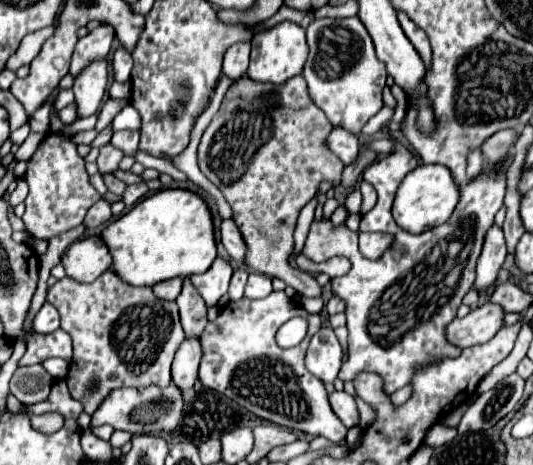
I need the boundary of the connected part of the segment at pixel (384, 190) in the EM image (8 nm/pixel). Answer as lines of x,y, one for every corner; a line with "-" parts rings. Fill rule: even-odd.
392,140
392,144
394,144
392,152
388,156
384,156
382,160
376,160
374,164
370,164
362,174
362,178
376,188
378,202
360,220
360,232
390,232
390,234
394,234
396,240
394,240
392,248
380,260
368,260
358,250
358,234
350,232
346,226
332,228
330,220
328,222
326,220
312,222
310,234
308,234
304,248
302,248
302,254
314,262
328,260
334,254
346,256
350,260
350,264
352,264
350,272
340,278
330,280
332,296
338,296
340,300
346,302
344,314
348,320
346,326
348,326
348,354
350,354
350,358
342,366
340,378
344,380
344,376
356,376
360,370
372,370
384,378
384,388
388,394
410,384
414,374
418,370
426,368
426,364
438,364
438,360
452,358
452,356
460,354
460,348
446,344
444,328
446,328
446,324
450,324
450,320
456,318
456,310
462,304
462,296
474,284
476,260
482,252
486,232
494,224
496,212
502,208
502,200
504,200
504,192
506,192
506,182
504,182
506,176
480,174
476,180
462,186
462,200
446,224
424,230
422,234
404,232
392,218
392,202
394,202
396,190
398,190
400,182
404,180
404,176
418,166
418,158
398,140

